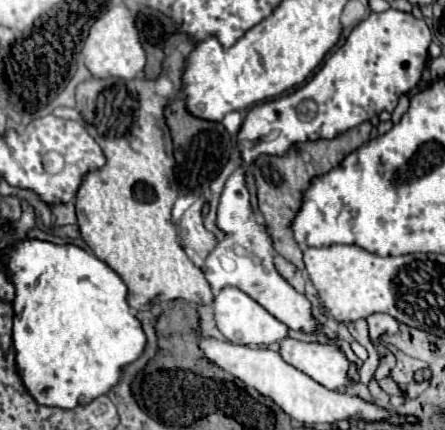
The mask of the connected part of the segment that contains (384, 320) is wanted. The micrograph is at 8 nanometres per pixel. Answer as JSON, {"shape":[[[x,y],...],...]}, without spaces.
{"shape":[[[374,313],[368,317],[368,325],[370,325],[370,335],[372,337],[382,337],[384,333],[394,335],[398,331],[398,321],[386,313]]]}

